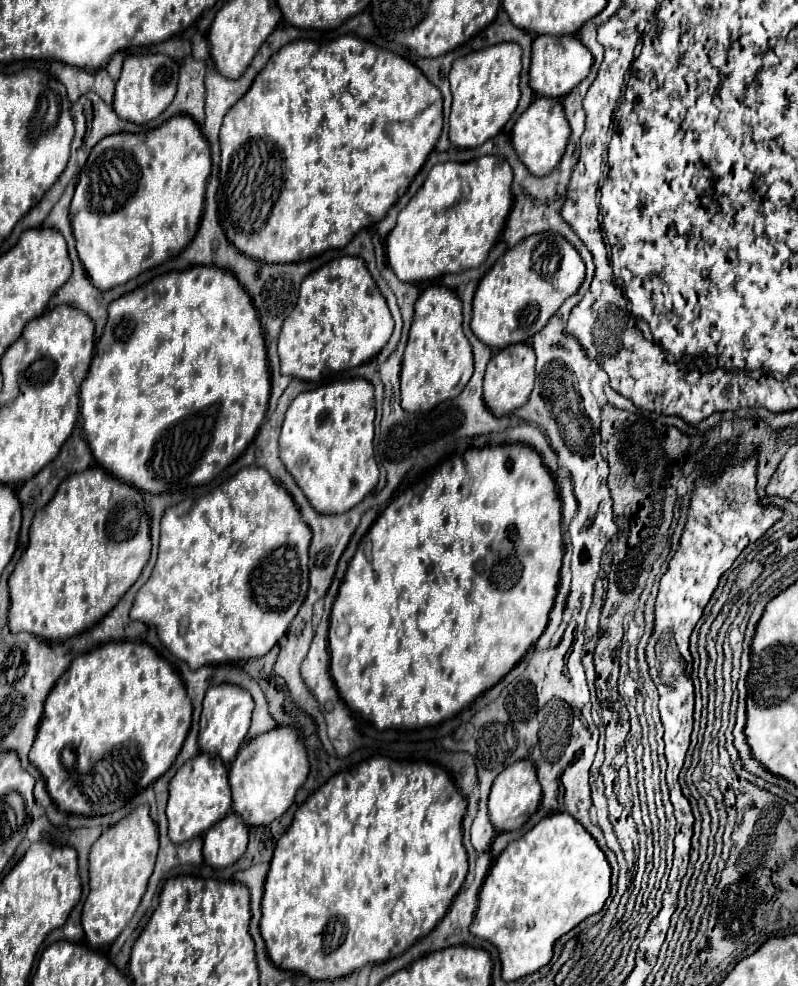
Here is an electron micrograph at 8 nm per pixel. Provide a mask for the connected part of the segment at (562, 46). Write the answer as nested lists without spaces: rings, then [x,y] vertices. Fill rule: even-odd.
[[[537,36],[533,42],[529,86],[537,96],[563,98],[567,96],[581,80],[587,78],[593,64],[591,52],[581,44],[577,36]]]

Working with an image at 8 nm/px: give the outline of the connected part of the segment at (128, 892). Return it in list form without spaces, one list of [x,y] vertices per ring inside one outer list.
[[[143,804],[125,818],[121,818],[117,824],[105,830],[93,844],[89,856],[91,892],[83,906],[83,918],[81,918],[85,938],[91,948],[103,950],[111,946],[133,918],[145,894],[147,880],[153,874],[157,848],[159,848],[159,832],[157,824],[149,816],[149,804]]]

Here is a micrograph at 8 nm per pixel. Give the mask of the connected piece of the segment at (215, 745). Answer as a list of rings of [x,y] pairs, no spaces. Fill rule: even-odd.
[[[215,684],[207,690],[203,700],[203,712],[201,712],[201,730],[199,730],[199,748],[203,752],[209,752],[217,756],[227,764],[235,758],[237,750],[241,748],[249,724],[251,724],[251,712],[253,712],[253,698],[251,694],[235,684]]]

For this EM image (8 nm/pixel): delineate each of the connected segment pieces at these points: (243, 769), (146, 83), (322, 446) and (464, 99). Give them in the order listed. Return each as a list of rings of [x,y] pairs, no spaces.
[[[277,726],[239,750],[229,768],[229,784],[233,794],[233,810],[243,816],[249,826],[265,826],[287,812],[295,792],[309,774],[309,760],[301,730],[295,726]]]
[[[145,54],[145,56],[129,56],[123,62],[121,78],[115,86],[115,100],[113,110],[121,120],[145,124],[153,118],[157,118],[173,100],[177,92],[177,80],[179,80],[179,64],[163,54]]]
[[[335,380],[299,394],[289,406],[279,456],[307,500],[321,514],[343,514],[355,508],[377,484],[379,468],[373,454],[375,388],[369,380]]]
[[[501,42],[479,52],[471,52],[453,62],[449,72],[453,106],[449,116],[449,140],[457,148],[477,148],[497,136],[515,112],[521,90],[521,48],[515,42]]]

